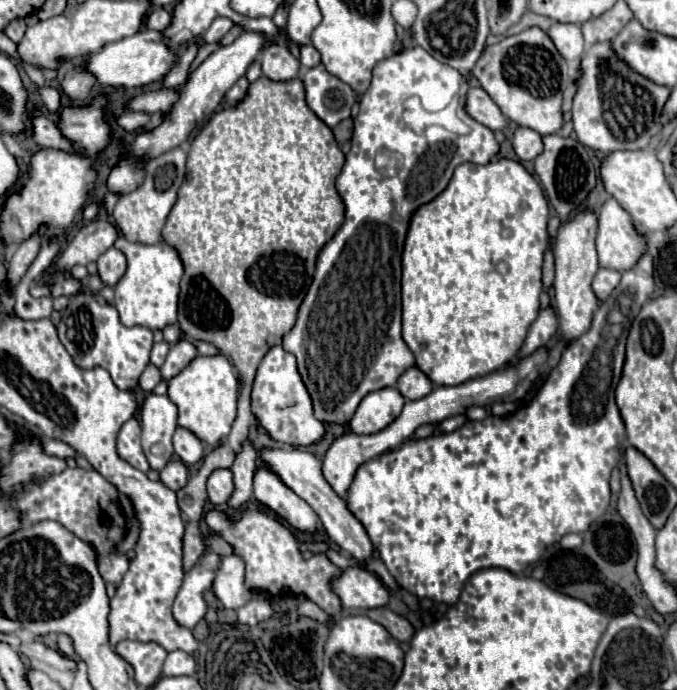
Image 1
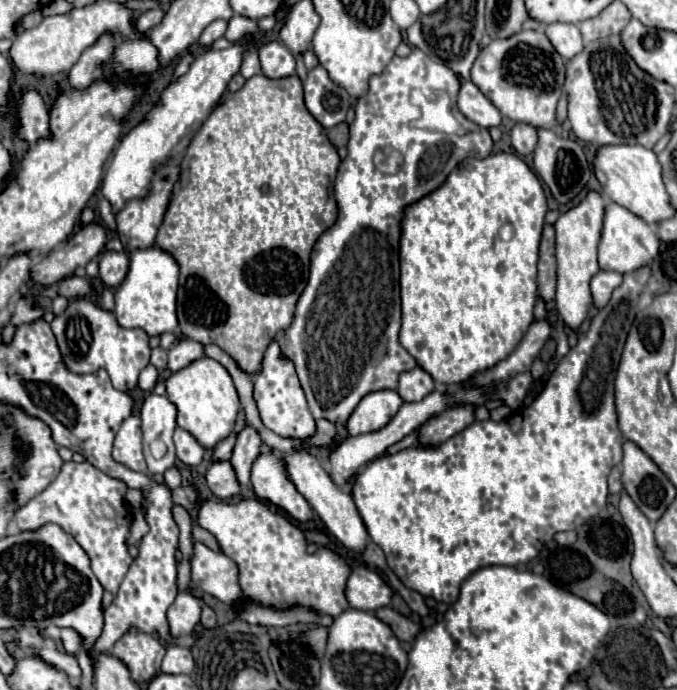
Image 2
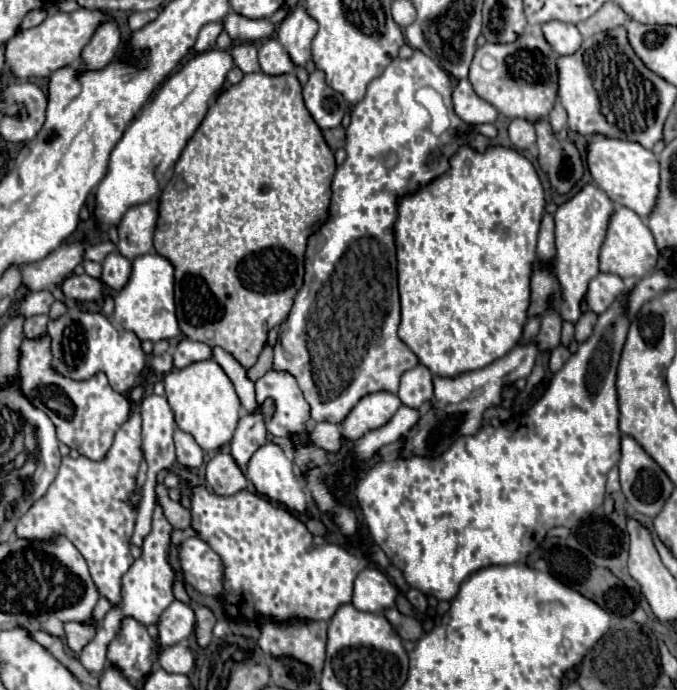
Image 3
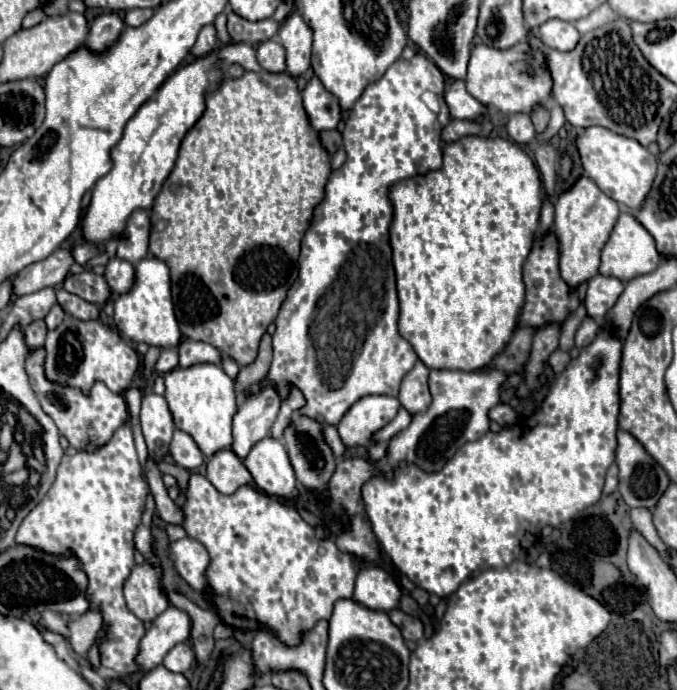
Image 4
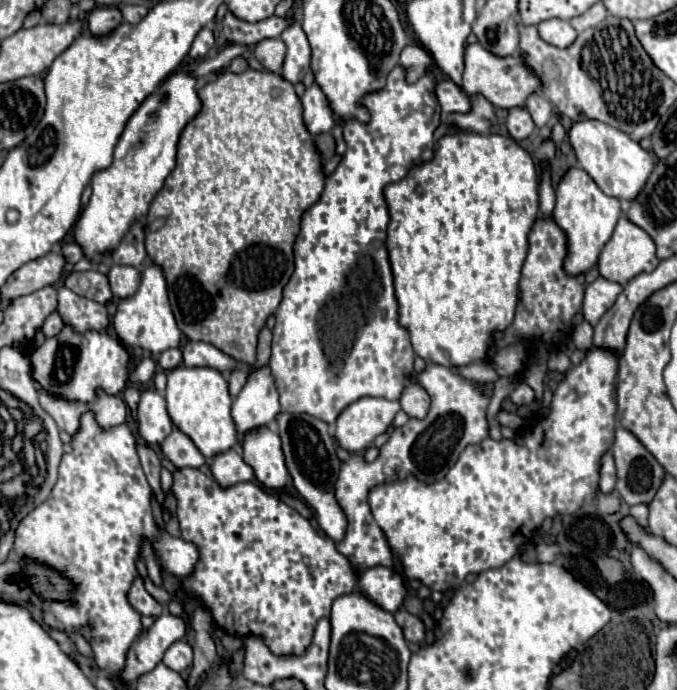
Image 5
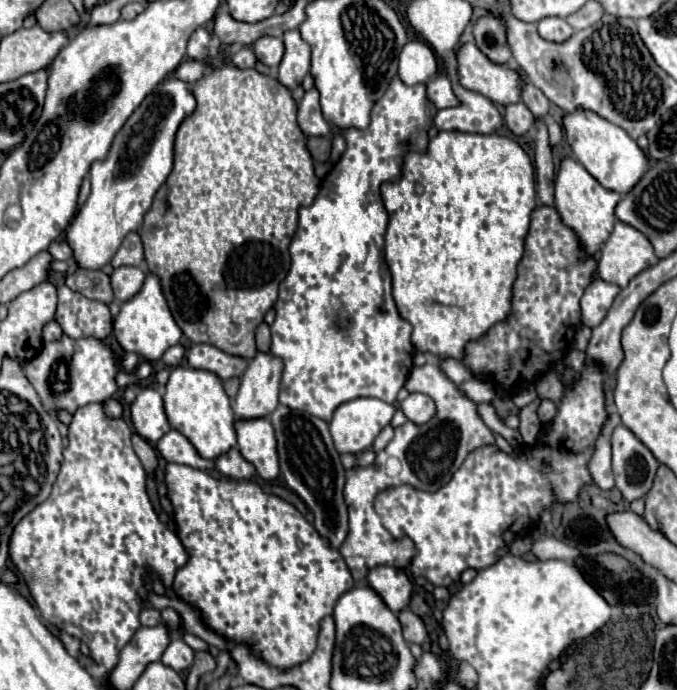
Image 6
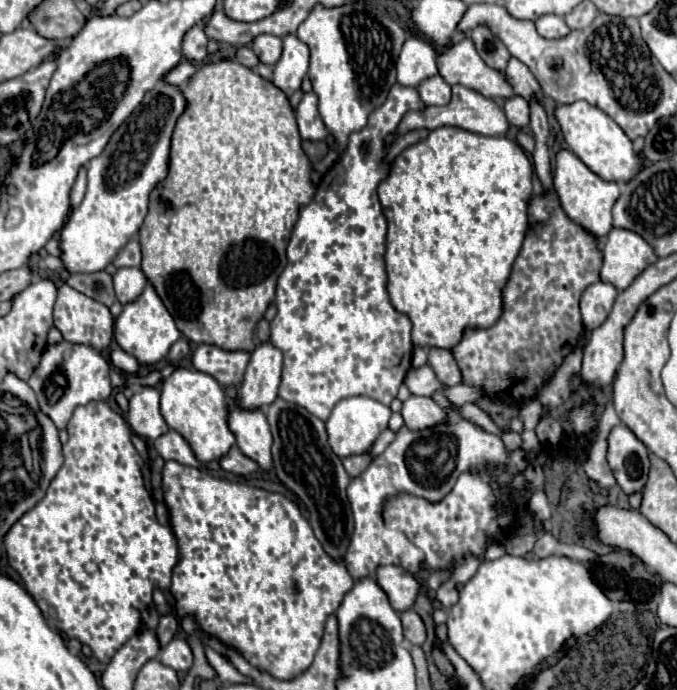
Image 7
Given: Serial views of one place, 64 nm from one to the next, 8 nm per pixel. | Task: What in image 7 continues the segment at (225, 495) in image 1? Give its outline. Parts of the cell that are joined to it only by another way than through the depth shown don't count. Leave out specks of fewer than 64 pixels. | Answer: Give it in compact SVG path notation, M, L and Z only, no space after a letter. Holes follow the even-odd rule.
M232 446L230 452L220 458L220 466L222 466L226 472L240 474L240 476L248 476L248 474L252 474L252 472L258 470L258 464L254 464L254 460L246 458L236 446Z

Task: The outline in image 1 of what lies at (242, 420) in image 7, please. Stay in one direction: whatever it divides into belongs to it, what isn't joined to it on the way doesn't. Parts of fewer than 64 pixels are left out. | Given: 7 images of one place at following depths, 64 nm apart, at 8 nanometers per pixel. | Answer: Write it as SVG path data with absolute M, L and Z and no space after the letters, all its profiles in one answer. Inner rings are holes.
M260 468L254 476L254 498L276 516L286 520L294 530L306 534L318 532L318 514L300 496L290 492L290 488L286 488L278 476L266 472L266 468Z

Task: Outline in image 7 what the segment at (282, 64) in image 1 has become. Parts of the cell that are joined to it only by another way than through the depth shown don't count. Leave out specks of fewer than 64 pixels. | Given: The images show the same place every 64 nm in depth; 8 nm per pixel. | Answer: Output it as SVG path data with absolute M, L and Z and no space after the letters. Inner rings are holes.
M262 34L252 40L252 50L260 58L262 64L274 66L282 56L282 38L272 34Z

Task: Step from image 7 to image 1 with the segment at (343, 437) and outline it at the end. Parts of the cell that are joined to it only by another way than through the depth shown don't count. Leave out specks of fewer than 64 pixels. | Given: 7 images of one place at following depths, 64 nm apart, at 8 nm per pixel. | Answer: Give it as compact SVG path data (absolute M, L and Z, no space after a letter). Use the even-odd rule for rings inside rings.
M382 388L370 392L360 402L356 414L350 420L354 434L374 434L392 424L404 406L404 398L396 388Z

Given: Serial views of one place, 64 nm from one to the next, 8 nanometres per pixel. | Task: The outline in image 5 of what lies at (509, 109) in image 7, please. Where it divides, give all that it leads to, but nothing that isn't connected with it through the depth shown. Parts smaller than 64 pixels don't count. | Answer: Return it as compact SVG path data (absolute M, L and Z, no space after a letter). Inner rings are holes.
M512 108L506 120L506 128L514 140L526 140L534 132L534 122L530 120L528 110Z

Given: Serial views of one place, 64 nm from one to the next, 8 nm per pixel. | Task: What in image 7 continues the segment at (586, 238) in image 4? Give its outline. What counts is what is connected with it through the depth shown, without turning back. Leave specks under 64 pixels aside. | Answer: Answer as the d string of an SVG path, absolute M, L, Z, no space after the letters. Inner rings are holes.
M560 150L556 156L554 190L566 216L578 226L582 226L588 234L592 234L594 238L602 238L612 230L612 206L620 196L618 184L610 184L594 172L590 172L588 166L570 150Z

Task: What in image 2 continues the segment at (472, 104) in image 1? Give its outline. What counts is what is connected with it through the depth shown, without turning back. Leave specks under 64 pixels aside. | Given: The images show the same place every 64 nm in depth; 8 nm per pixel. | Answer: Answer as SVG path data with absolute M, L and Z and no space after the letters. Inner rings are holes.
M472 82L462 84L460 94L458 94L458 108L468 120L472 120L484 128L502 124L502 116L500 116L498 108Z

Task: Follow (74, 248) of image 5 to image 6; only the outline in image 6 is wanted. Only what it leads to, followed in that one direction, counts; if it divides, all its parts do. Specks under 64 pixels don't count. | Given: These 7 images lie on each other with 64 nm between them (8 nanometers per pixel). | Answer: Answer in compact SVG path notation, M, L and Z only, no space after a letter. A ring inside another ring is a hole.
M56 240L54 244L50 244L48 252L56 258L56 260L66 260L66 262L72 262L72 248L64 242L64 240Z

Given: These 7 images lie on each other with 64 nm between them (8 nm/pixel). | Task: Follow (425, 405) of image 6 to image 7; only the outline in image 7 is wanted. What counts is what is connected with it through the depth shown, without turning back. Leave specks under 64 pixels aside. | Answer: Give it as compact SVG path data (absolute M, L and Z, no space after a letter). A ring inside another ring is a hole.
M410 396L402 404L402 416L408 428L422 430L428 428L430 424L438 424L438 420L444 420L442 408L426 396Z

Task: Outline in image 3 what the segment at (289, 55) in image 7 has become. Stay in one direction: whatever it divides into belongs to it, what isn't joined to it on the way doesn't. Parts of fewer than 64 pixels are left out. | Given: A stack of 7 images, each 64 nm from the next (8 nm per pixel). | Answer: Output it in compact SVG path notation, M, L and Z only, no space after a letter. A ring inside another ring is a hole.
M298 4L280 24L278 42L290 52L294 64L306 64L310 58L310 44L318 30L318 22Z

